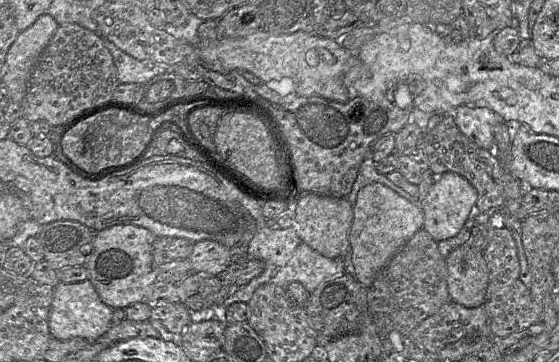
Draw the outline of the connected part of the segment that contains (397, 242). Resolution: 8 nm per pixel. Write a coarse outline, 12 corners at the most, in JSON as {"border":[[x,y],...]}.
{"border":[[363,186],[349,230],[354,278],[368,289],[423,227],[420,207]]}

